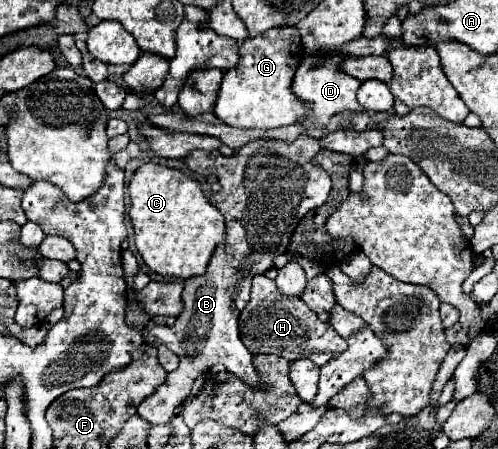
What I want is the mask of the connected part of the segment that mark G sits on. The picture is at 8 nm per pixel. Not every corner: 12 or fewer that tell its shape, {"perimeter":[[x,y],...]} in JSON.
{"perimeter":[[296,26],[240,44],[214,114],[234,128],[290,126]]}

